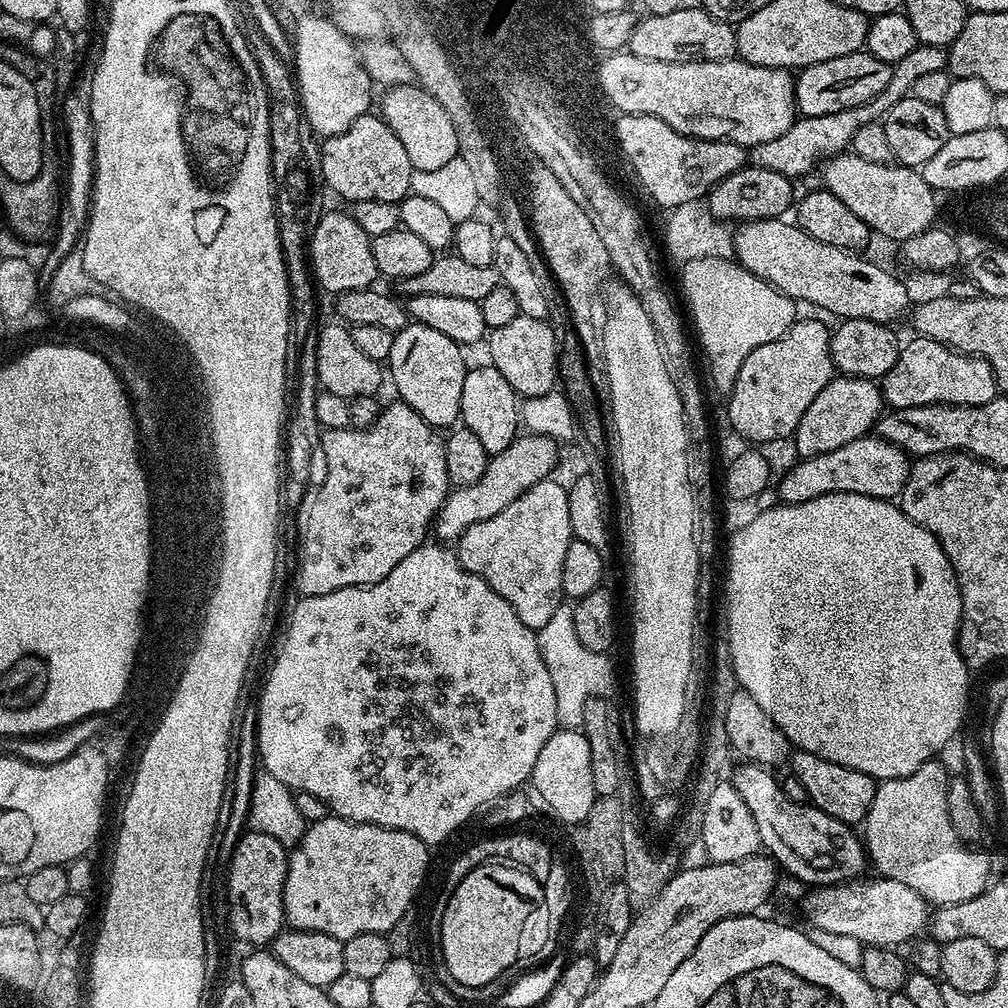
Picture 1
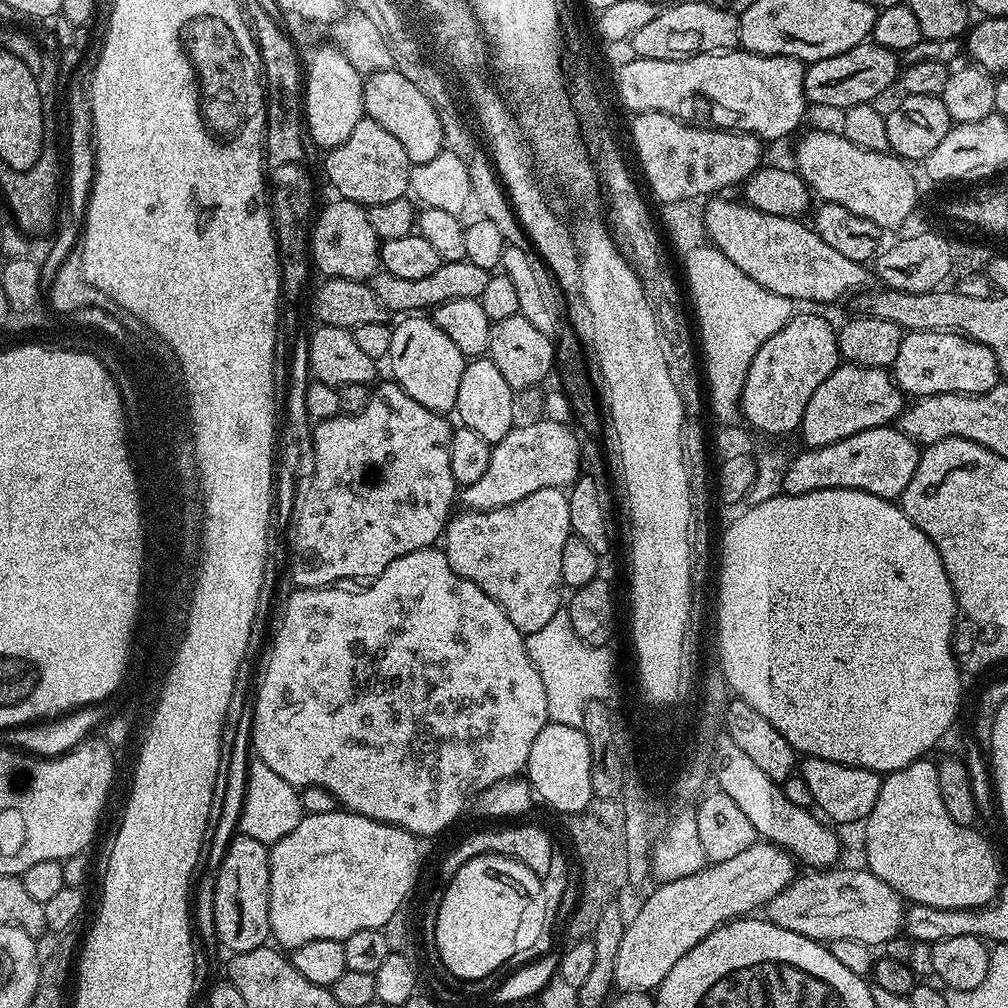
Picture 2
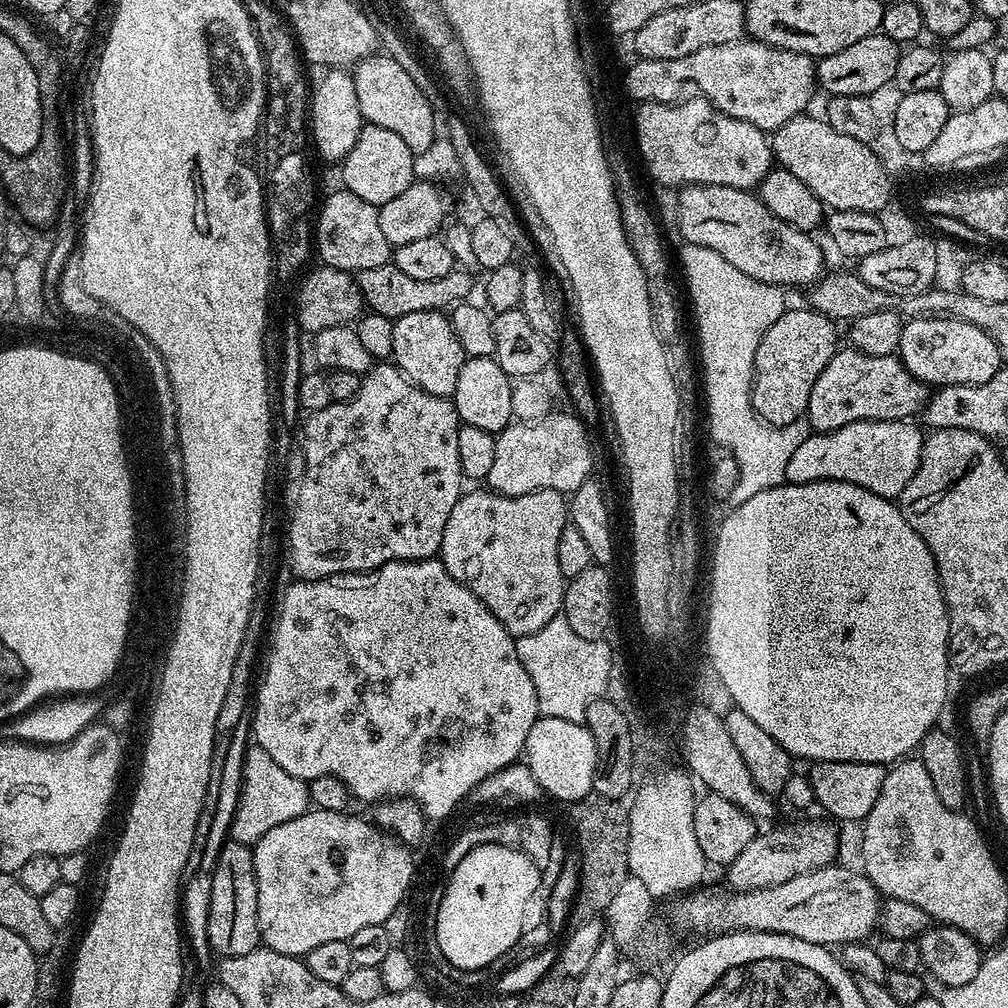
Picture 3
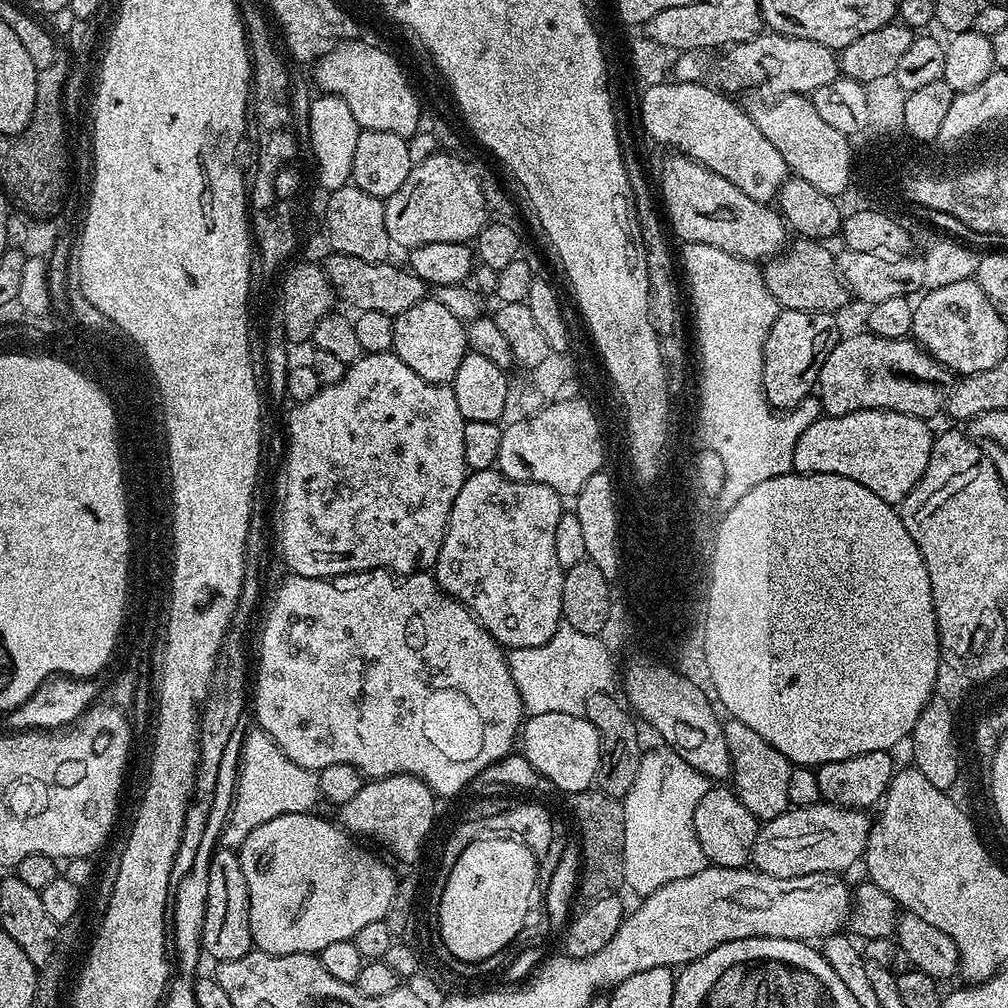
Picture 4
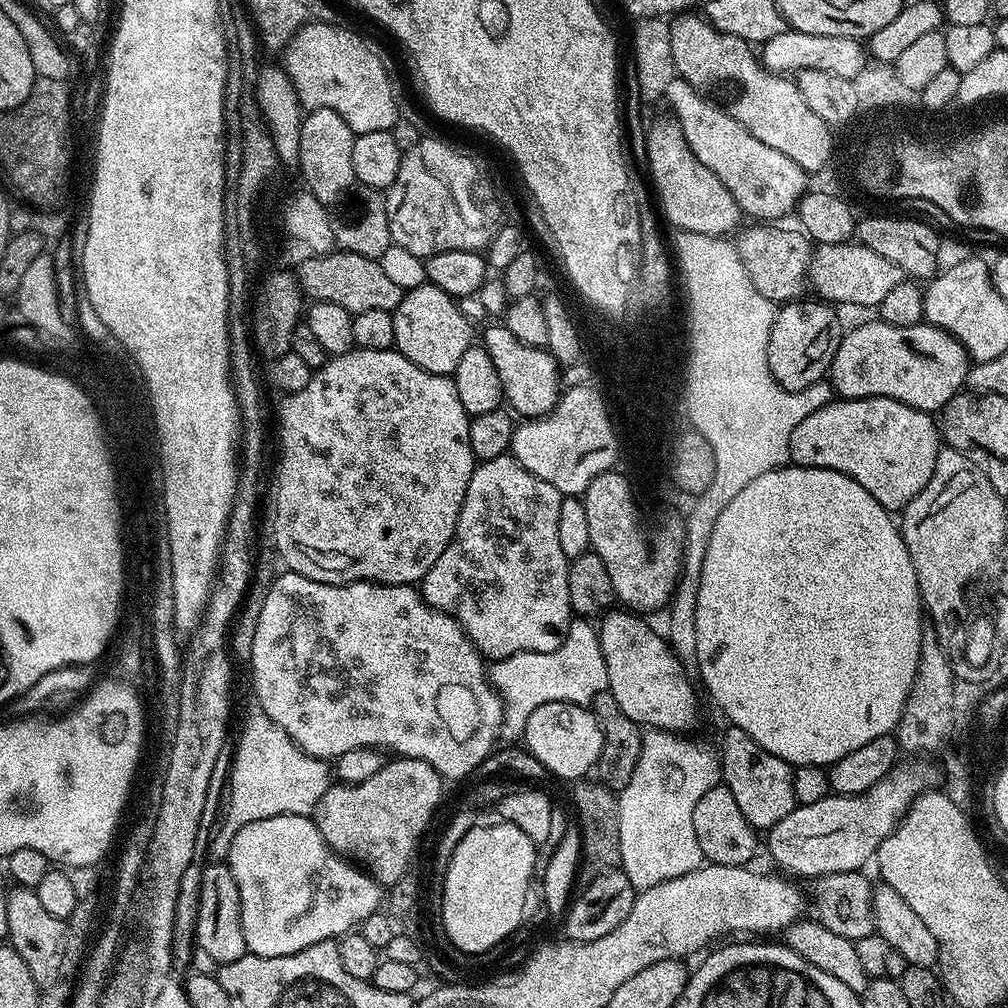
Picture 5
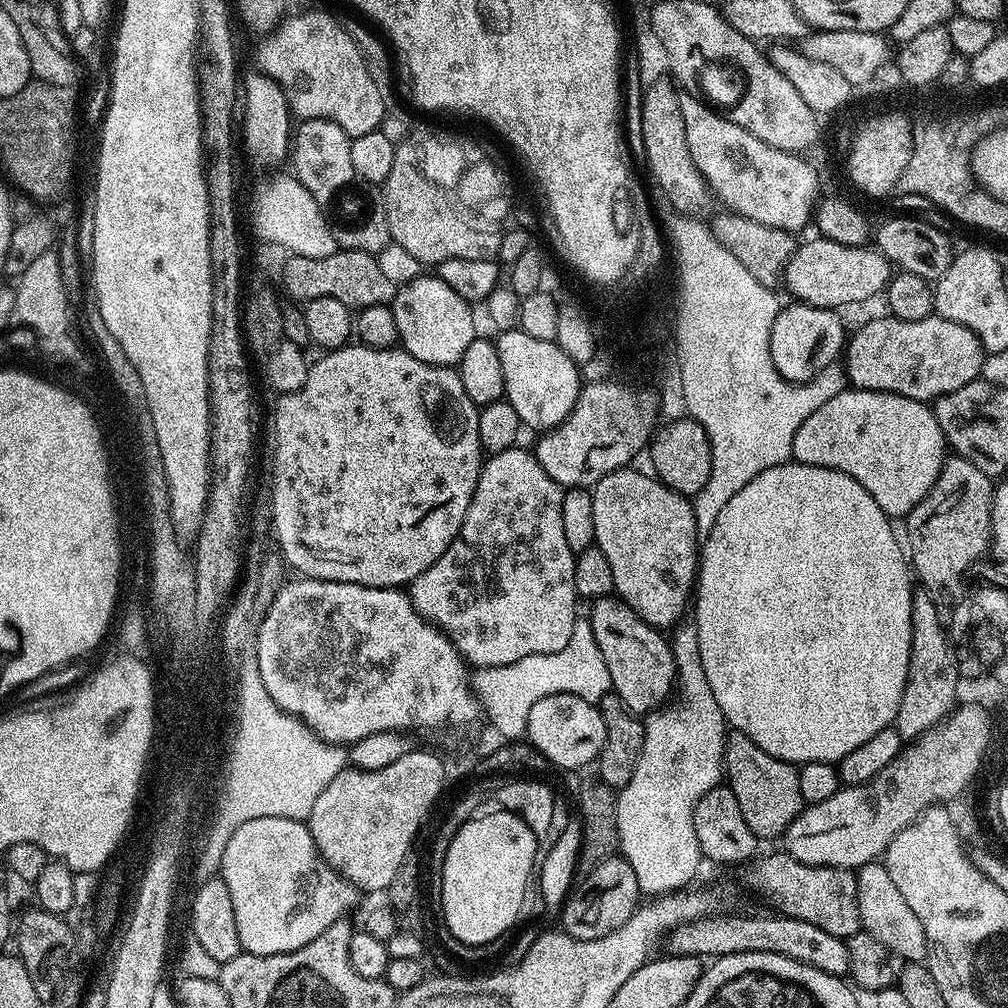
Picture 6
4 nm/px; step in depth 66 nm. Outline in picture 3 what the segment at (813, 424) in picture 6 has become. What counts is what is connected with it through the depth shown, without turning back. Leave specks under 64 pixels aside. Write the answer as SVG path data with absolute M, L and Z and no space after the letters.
M864 420L852 422L833 432L810 434L798 450L794 450L784 479L790 484L841 480L895 501L902 490L906 490L920 465L925 433L920 432L921 425L917 424L907 420Z

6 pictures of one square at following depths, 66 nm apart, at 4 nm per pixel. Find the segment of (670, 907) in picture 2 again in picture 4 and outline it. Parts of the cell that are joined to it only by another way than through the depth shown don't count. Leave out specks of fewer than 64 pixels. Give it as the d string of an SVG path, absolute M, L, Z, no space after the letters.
M823 802L805 808L789 807L778 818L759 825L751 863L755 871L778 878L798 878L819 872L844 874L868 849L868 836L874 823L868 815L859 808L839 808Z

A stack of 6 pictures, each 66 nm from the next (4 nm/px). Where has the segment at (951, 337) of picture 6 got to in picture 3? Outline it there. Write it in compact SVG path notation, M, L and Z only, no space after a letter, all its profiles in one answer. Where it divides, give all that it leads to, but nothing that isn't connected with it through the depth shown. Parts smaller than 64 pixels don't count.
M848 346L839 349L823 368L810 392L806 419L815 432L833 432L852 422L864 420L907 420L917 417L924 409L925 399L920 382L901 363L897 355L866 355L865 352Z

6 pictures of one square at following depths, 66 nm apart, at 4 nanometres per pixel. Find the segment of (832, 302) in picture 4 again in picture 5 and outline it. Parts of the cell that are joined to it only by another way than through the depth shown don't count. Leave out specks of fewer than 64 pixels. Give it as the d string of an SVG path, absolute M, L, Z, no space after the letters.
M756 222L751 226L753 228L745 227L735 237L734 243L736 253L742 258L742 266L746 266L750 282L754 282L758 294L780 306L801 299L810 284L808 268L812 265L813 241L803 231L791 232L788 228L780 228L784 226L769 226L764 222Z

